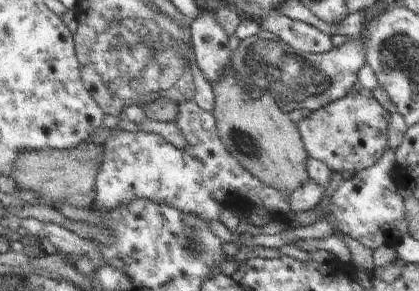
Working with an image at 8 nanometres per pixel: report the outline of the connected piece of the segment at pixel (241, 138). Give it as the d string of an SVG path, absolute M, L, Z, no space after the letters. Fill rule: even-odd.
M230 65L226 77L213 84L213 91L215 107L212 113L219 136L231 156L264 185L271 182L271 187L281 192L291 194L305 185L309 179L305 144L291 117L277 106L274 98L267 92L260 99L251 98L237 82Z

